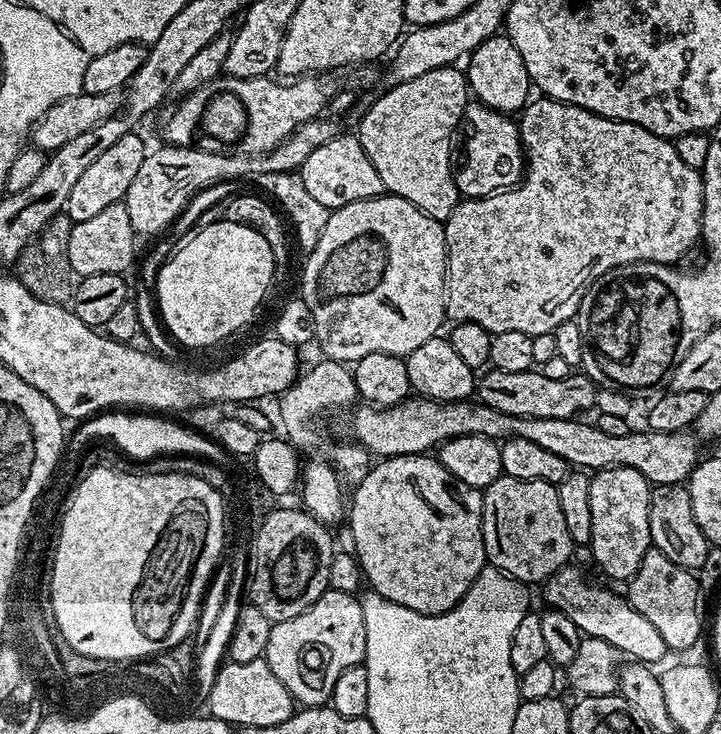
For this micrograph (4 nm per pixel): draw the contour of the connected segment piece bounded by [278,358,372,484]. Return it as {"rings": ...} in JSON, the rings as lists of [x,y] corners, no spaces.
{"rings":[[[321,359],[310,370],[305,369],[295,383],[281,393],[280,418],[286,430],[285,437],[298,452],[310,458],[324,460],[332,465],[341,477],[352,484],[359,483],[368,473],[372,462],[371,453],[365,451],[360,444],[346,440],[336,442],[329,432],[316,420],[328,410],[338,410],[357,401],[357,386],[351,369],[341,361]]]}

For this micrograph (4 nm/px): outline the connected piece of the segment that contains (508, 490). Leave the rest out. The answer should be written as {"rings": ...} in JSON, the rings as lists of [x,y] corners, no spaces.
{"rings":[[[499,476],[489,488],[483,489],[482,538],[487,563],[500,572],[512,576],[525,585],[539,585],[565,567],[574,551],[570,530],[566,530],[566,521],[562,514],[562,505],[558,502],[558,487],[550,482],[523,480],[513,476]]]}

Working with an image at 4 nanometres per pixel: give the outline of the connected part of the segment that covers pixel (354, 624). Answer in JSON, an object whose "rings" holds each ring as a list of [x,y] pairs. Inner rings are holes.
{"rings":[[[329,590],[302,614],[273,623],[263,659],[297,705],[324,706],[332,699],[338,674],[361,663],[367,645],[366,618],[359,599],[351,592]]]}

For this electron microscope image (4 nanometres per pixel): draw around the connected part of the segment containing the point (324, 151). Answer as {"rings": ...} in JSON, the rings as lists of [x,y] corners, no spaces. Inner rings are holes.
{"rings":[[[338,134],[330,138],[330,142],[318,146],[318,150],[314,150],[314,154],[310,154],[306,162],[302,162],[298,173],[307,193],[331,210],[346,206],[350,202],[374,198],[384,192],[382,178],[378,178],[378,170],[374,170],[374,162],[370,162],[366,150],[362,150],[362,142],[356,134]]]}

